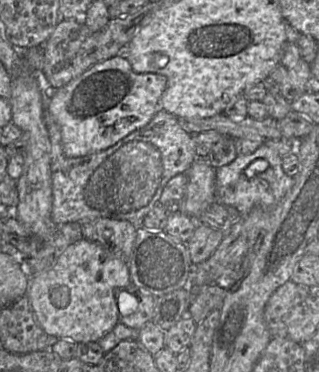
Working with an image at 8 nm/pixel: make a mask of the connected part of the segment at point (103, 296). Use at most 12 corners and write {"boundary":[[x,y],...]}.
{"boundary":[[83,238],[29,277],[46,334],[97,342],[120,322],[125,260]]}

